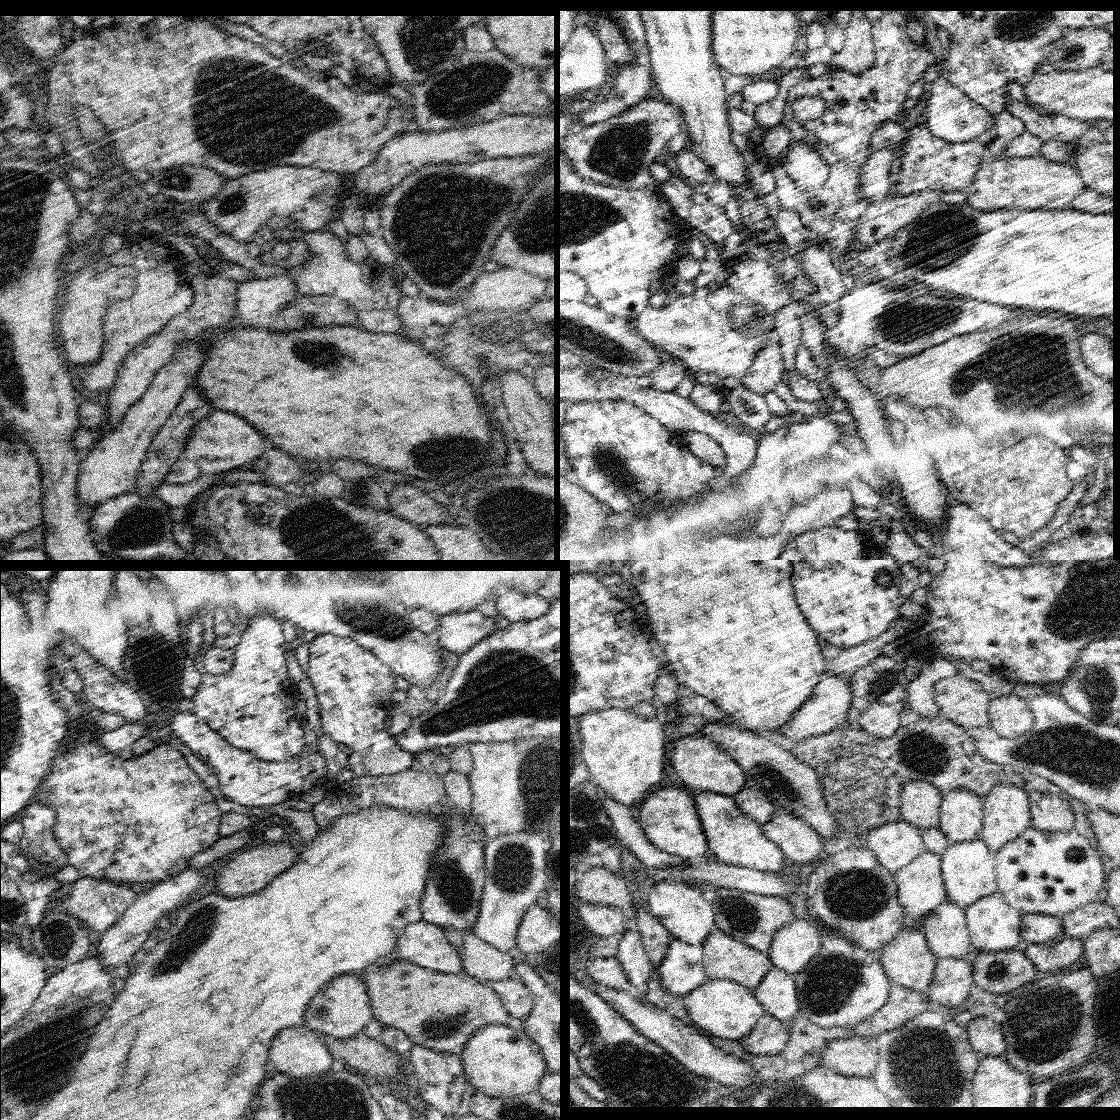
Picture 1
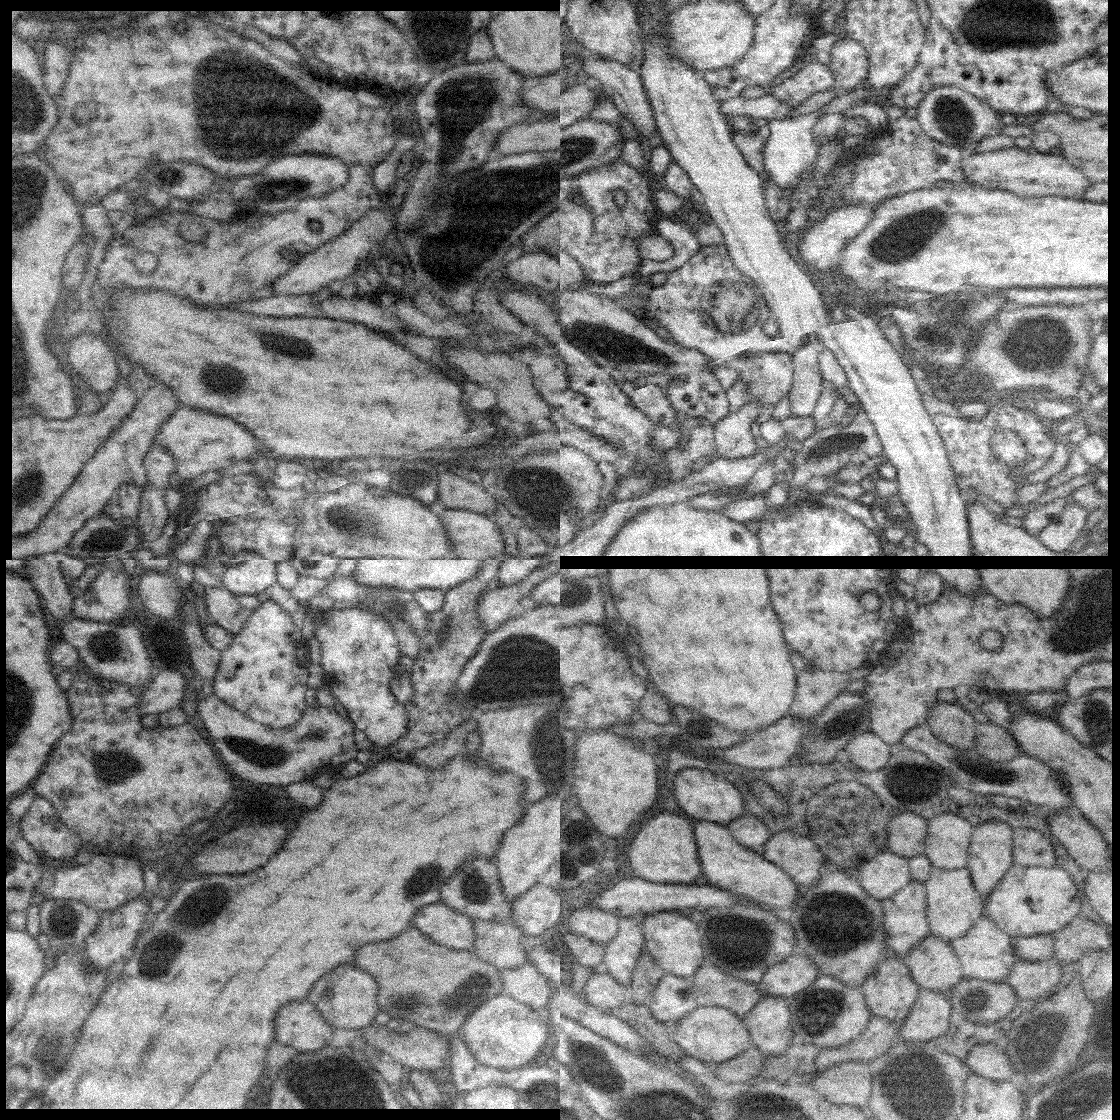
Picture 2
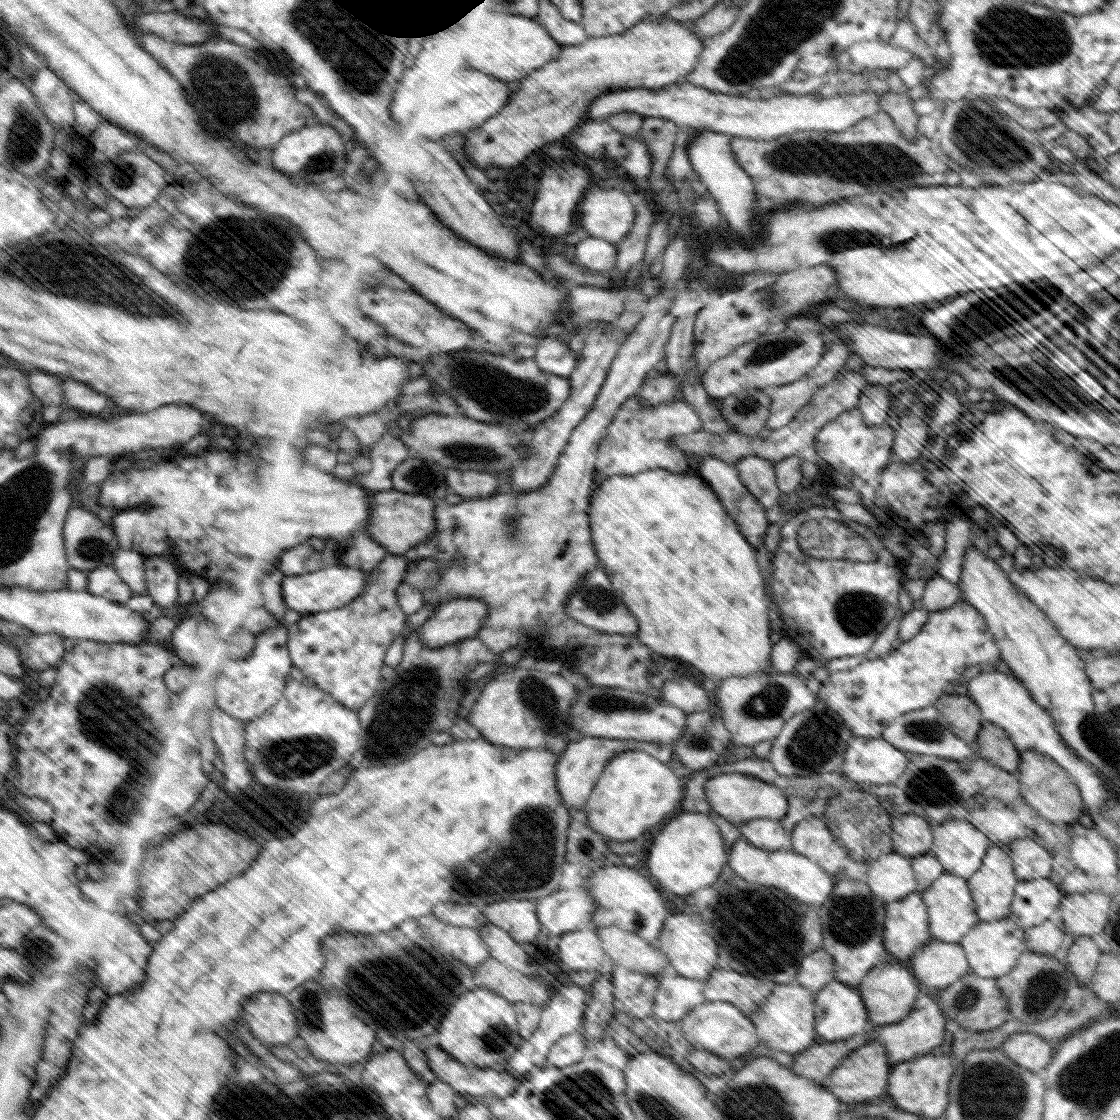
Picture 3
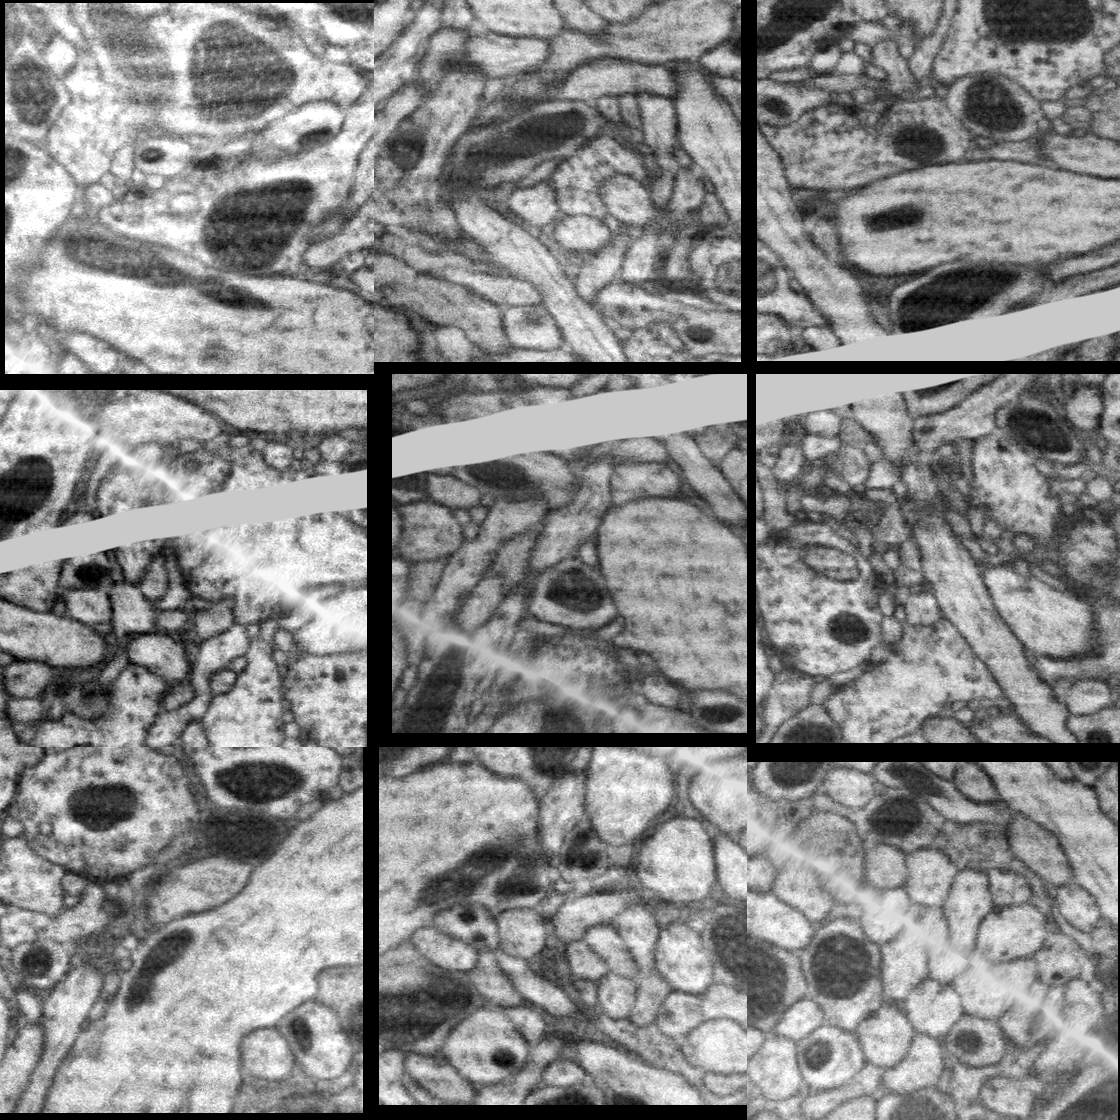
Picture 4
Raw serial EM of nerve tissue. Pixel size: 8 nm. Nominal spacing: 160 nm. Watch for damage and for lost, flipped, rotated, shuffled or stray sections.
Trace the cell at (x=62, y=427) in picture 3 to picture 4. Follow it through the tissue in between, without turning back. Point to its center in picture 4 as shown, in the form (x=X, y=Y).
(x=152, y=416)

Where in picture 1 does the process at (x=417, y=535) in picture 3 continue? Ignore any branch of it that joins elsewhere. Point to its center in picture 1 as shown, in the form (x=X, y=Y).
(x=461, y=549)

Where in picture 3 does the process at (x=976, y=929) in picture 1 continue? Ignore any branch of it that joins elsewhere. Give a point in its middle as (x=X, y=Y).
(x=992, y=949)

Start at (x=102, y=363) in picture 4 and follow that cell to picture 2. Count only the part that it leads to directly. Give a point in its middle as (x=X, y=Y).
(x=87, y=352)

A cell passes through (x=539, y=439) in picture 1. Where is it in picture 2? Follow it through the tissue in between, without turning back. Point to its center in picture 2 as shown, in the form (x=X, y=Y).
(x=514, y=386)

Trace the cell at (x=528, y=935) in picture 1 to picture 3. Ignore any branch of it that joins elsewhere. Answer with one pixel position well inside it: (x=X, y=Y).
(x=518, y=918)

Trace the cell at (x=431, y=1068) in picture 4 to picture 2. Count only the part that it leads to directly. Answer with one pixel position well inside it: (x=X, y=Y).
(x=422, y=1050)

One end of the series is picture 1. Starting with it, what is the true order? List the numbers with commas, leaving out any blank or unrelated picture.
1, 2, 4, 3

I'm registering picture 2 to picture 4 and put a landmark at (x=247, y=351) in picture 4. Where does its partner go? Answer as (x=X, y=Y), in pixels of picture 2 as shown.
(x=250, y=385)

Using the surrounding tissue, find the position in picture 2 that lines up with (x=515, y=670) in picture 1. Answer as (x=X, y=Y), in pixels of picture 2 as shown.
(x=529, y=645)

